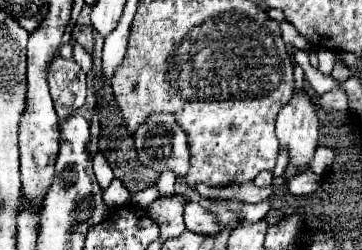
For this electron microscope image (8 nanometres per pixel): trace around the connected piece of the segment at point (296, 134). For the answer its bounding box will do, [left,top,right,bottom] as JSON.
[276,92,318,186]

